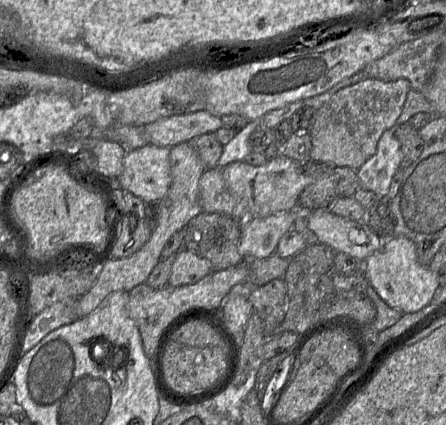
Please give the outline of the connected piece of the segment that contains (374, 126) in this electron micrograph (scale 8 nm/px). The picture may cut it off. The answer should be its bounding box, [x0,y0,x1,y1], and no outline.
[308,78,411,169]

